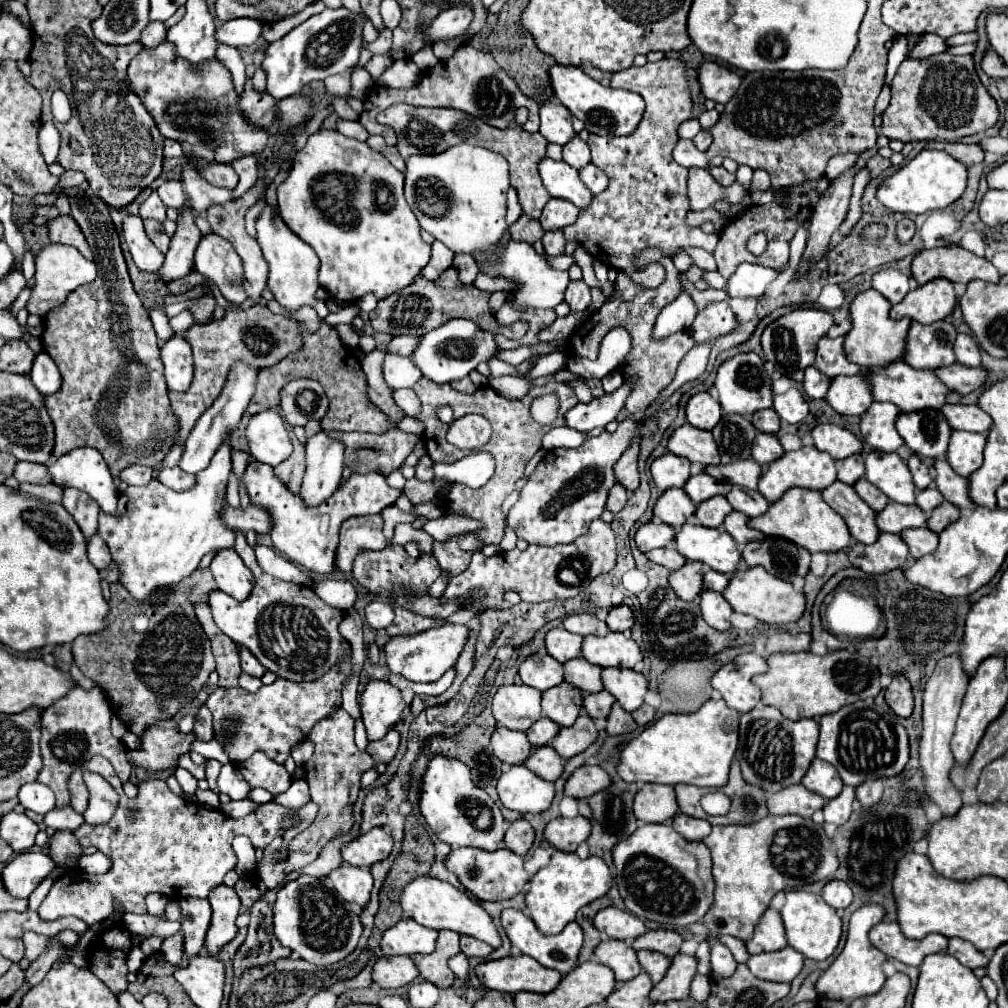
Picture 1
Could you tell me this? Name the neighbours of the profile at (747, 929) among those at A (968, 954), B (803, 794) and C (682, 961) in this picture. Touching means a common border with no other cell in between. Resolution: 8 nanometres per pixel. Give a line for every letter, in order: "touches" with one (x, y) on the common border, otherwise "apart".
A: apart
B: touches (790, 813)
C: apart

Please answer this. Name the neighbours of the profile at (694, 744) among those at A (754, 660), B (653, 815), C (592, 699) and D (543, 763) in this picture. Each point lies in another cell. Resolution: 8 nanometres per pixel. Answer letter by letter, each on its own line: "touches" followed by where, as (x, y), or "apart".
A: touches (729, 705)
B: touches (658, 783)
C: apart
D: apart

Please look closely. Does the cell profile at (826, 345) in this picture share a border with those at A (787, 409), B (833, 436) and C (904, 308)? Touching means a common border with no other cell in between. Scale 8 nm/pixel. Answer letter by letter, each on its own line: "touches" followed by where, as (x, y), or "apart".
A: apart
B: apart
C: apart

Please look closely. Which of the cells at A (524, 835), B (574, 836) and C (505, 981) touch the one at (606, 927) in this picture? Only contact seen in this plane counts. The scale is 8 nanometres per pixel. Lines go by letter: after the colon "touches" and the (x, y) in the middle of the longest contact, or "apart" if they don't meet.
A: apart
B: apart
C: apart

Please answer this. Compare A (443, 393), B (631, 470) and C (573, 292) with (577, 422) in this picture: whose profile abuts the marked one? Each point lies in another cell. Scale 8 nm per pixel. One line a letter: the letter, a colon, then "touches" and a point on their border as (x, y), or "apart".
A: touches (567, 411)
B: apart
C: apart

